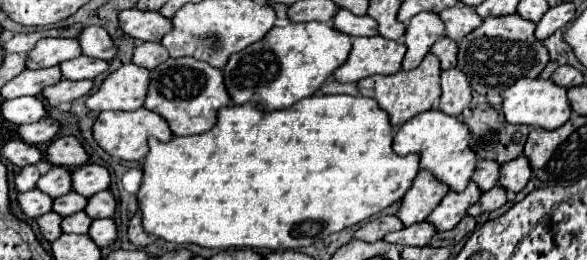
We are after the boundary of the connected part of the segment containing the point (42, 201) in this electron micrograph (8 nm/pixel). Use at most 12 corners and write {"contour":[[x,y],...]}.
{"contour":[[38,188],[16,196],[28,218],[52,210],[52,198]]}

